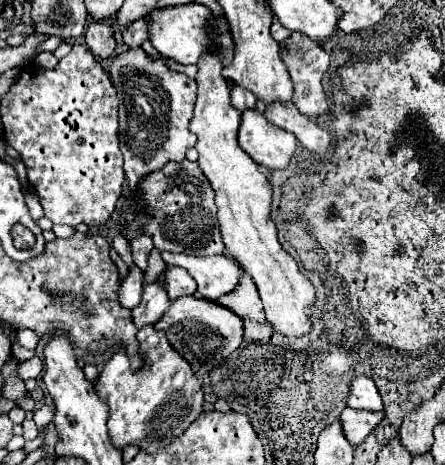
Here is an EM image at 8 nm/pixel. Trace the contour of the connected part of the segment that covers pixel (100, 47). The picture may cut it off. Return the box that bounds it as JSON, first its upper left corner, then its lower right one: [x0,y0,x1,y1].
[86,21,116,59]

